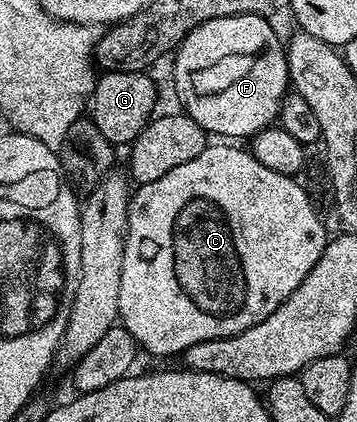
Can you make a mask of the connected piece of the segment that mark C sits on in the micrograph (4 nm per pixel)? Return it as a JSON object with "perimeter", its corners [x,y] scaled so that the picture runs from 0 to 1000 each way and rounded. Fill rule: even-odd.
{"perimeter":[[[627,334],[597,336],[566,353],[543,382],[521,382],[521,391],[499,391],[499,400],[476,400],[476,410],[465,410],[465,419],[443,419],[443,429],[395,434],[367,455],[359,476],[359,550],[347,564],[342,609],[342,675],[331,675],[333,763],[381,801],[384,815],[401,829],[406,822],[426,841],[493,846],[507,832],[532,827],[532,818],[555,818],[555,808],[630,803],[723,770],[756,751],[756,742],[768,742],[768,732],[779,732],[779,723],[790,723],[790,713],[801,713],[801,704],[812,704],[812,694],[824,694],[846,666],[857,666],[857,652],[880,637],[880,628],[891,628],[891,614],[913,590],[924,550],[908,540],[871,467],[829,436],[832,427],[815,415],[745,400],[745,391],[714,377],[703,355],[683,351],[681,358],[672,348],[681,346],[641,344]]]}

